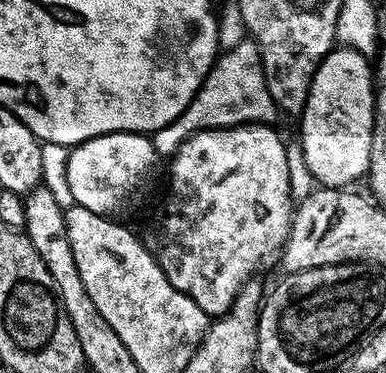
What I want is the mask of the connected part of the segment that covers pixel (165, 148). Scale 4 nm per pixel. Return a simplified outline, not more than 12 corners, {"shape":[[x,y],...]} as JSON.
{"shape":[[254,40],[224,49],[193,100],[150,135],[156,155],[190,134],[250,123],[272,101]]}

